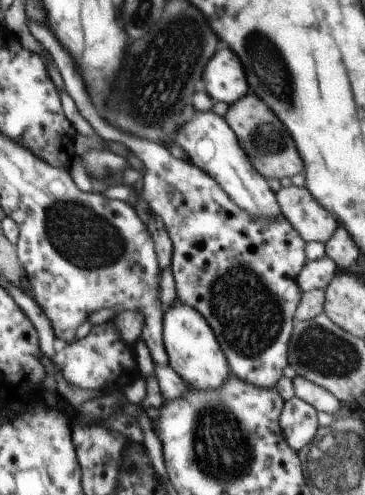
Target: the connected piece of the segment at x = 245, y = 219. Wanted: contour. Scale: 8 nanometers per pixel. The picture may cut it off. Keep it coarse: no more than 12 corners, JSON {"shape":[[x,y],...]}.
{"shape":[[26,20],[81,116],[145,165],[178,300],[231,374],[284,376],[306,242],[253,219],[165,144],[105,124],[71,56]]}

